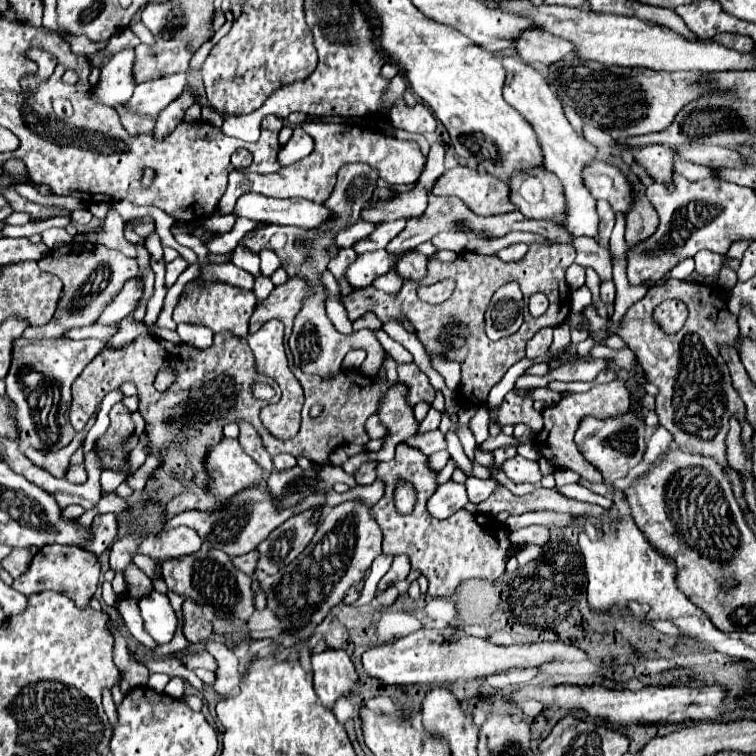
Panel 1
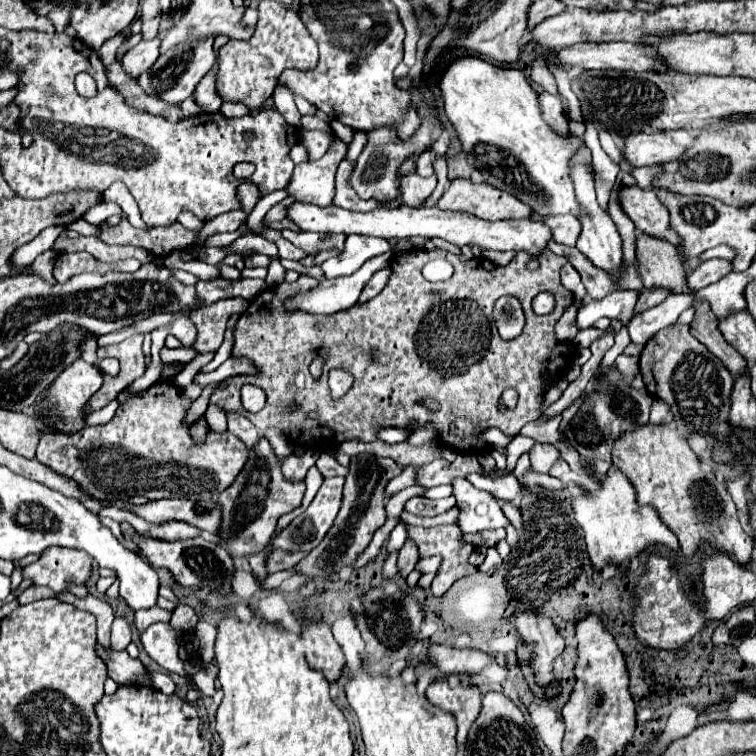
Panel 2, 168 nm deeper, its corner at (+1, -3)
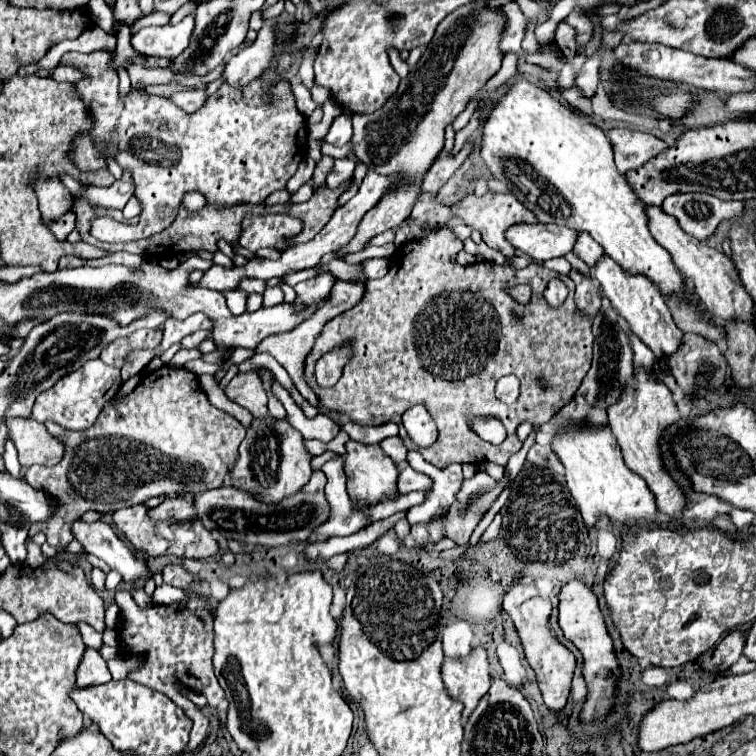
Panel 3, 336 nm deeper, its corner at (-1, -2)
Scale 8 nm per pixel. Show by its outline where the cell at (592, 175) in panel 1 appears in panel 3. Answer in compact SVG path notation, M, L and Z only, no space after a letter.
M647 204L645 212L649 218L649 230L651 230L653 238L671 254L677 270L687 280L693 282L693 290L699 296L699 300L705 304L709 314L715 316L717 320L739 320L739 322L755 324L755 302L743 290L743 284L739 282L739 274L735 272L731 260L727 260L725 254L709 248L707 244L703 244L697 238L691 238L687 232L683 232L679 222L675 222L675 218L671 218L671 214L665 214L661 206Z

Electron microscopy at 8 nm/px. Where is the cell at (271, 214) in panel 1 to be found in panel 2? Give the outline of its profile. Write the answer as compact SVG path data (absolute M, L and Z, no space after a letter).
M293 203L289 209L289 219L293 219L303 231L315 231L315 233L359 233L359 235L375 235L383 239L407 239L413 235L423 237L443 237L451 243L457 243L459 247L467 243L475 243L481 249L493 249L493 251L525 251L533 257L541 255L545 251L547 243L553 239L549 227L543 221L533 219L519 219L519 221L483 221L467 213L453 213L453 211L441 211L439 207L385 207L375 209L369 213L355 213L345 211L341 207L329 205L329 207L315 207L309 203Z

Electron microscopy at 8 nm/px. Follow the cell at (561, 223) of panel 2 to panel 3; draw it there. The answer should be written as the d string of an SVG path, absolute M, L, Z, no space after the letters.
M579 232L573 246L573 254L577 254L587 266L593 266L603 256L603 248L587 232Z

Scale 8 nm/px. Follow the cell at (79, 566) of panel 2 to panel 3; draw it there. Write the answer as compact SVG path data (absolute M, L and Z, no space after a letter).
M163 366L155 372L145 374L131 394L113 404L107 404L97 422L87 430L63 430L55 426L55 422L45 422L45 426L49 428L49 434L63 442L65 454L55 466L31 466L26 480L31 486L43 486L43 490L55 494L55 498L63 502L59 516L55 516L51 522L43 522L43 526L33 526L33 532L45 532L47 542L59 552L63 552L65 546L73 540L71 518L79 518L87 510L115 512L119 508L143 504L151 496L191 498L193 494L221 488L223 478L237 462L237 448L245 438L243 426L233 416L215 408L207 400L205 392L199 386L197 374L173 366Z

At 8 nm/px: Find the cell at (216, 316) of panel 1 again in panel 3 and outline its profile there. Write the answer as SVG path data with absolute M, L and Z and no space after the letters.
M205 330L205 332L195 332L193 336L187 336L187 338L183 338L183 348L197 348L207 336L211 334L211 330Z

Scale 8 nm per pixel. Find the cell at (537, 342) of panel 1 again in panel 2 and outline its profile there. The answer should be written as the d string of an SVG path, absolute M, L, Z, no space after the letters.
M573 299L573 303L565 309L565 313L561 315L557 327L555 327L555 335L559 341L573 341L575 335L579 333L579 327L577 327L577 311L581 309L583 301L581 299Z

